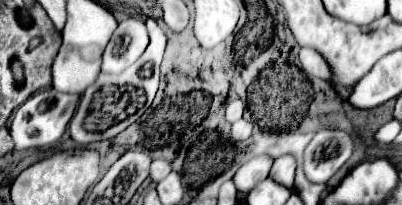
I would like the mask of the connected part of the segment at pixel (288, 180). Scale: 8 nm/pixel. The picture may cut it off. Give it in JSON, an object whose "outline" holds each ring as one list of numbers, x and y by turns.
{"outline":[[282,155,274,161,274,167,270,171,270,177,286,187,294,185,294,173,296,173,296,157,294,155]]}

